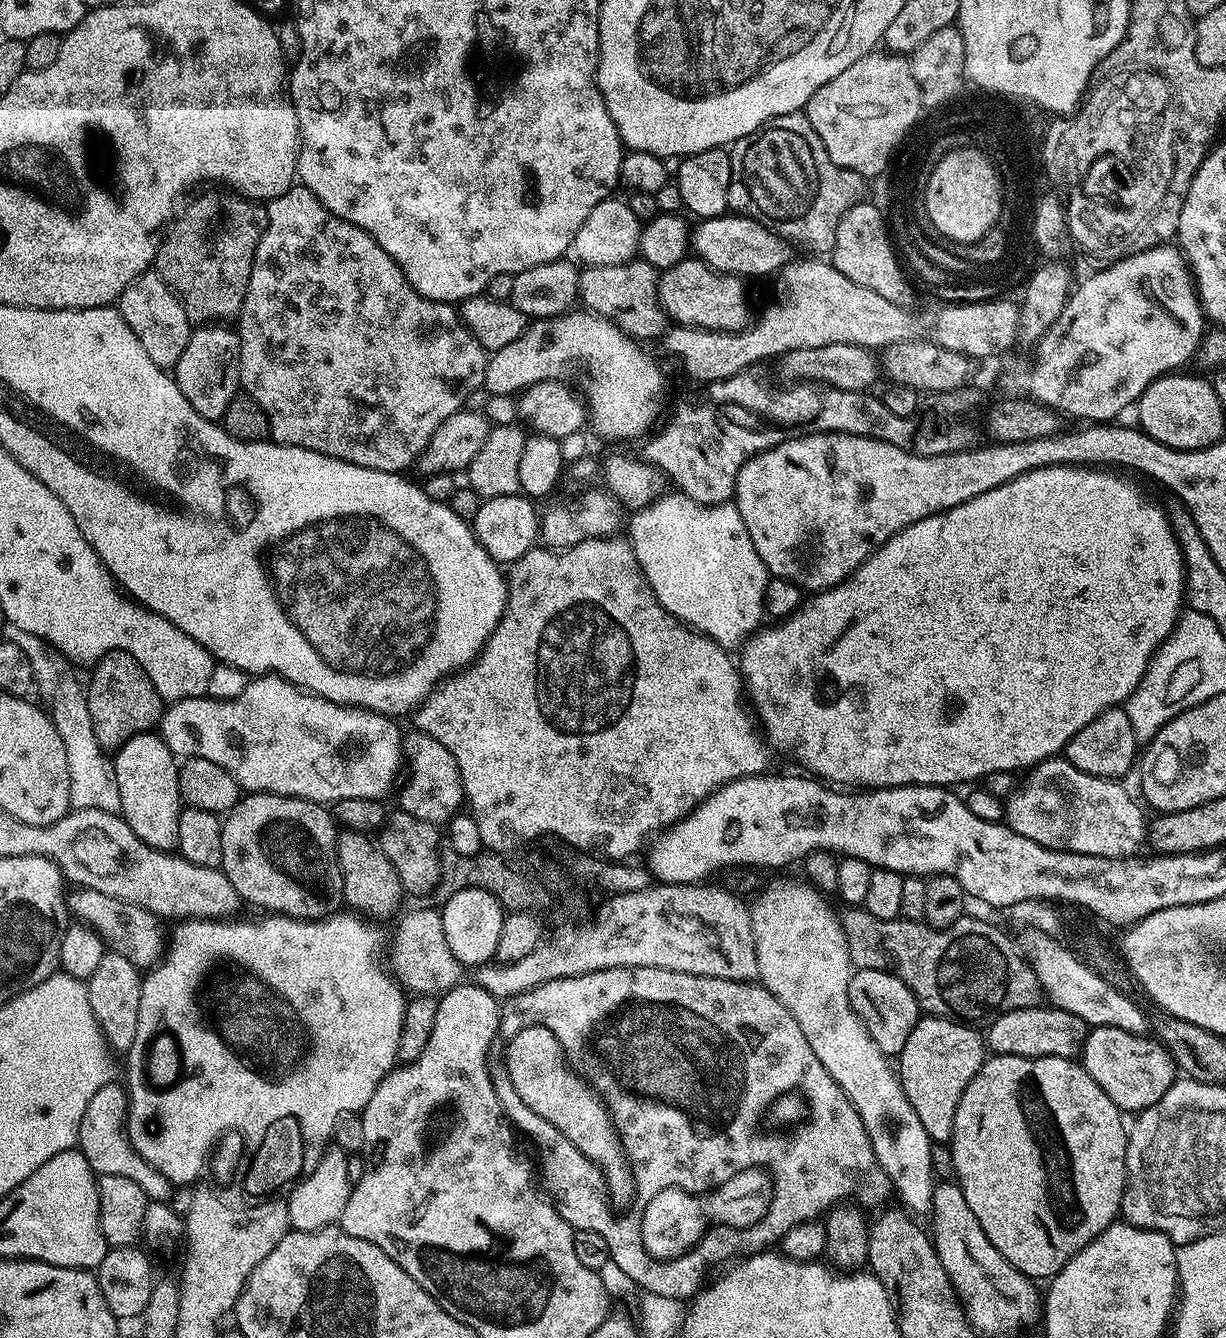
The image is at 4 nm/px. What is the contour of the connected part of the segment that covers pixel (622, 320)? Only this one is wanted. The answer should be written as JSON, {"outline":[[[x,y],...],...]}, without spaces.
{"outline":[[[642,258],[629,260],[618,266],[588,266],[580,272],[579,303],[587,311],[597,315],[602,320],[608,320],[616,328],[621,328],[624,335],[637,341],[652,340],[663,337],[666,331],[666,313],[660,306],[660,278],[653,264],[647,264]]]}

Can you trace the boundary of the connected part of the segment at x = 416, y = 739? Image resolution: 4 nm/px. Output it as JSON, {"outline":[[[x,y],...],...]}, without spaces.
{"outline":[[[412,730],[409,736],[407,733],[403,737],[402,756],[406,761],[406,772],[408,768],[408,781],[400,792],[399,811],[409,812],[414,818],[422,818],[422,822],[447,825],[465,803],[464,787],[460,781],[460,771],[454,762],[454,754],[450,754],[450,750],[446,750],[446,746],[438,742],[438,738],[430,738],[430,734]]]}

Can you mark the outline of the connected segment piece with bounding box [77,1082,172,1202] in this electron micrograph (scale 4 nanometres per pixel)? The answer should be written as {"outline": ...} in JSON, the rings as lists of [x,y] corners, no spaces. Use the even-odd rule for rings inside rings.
{"outline":[[[115,1082],[101,1086],[90,1103],[83,1110],[81,1125],[78,1130],[77,1147],[99,1177],[117,1175],[130,1179],[130,1182],[141,1186],[152,1202],[164,1202],[169,1198],[172,1185],[160,1171],[154,1170],[134,1150],[128,1141],[127,1129],[127,1091]]]}

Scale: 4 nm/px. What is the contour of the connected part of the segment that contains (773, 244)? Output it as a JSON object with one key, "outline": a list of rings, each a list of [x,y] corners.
{"outline":[[[751,215],[732,216],[709,216],[701,219],[697,228],[693,227],[690,232],[690,248],[701,262],[707,264],[715,272],[726,276],[768,276],[780,271],[785,264],[789,263],[790,245],[781,236],[775,236],[766,226],[762,226]]]}

